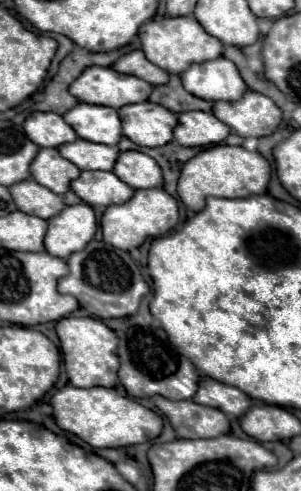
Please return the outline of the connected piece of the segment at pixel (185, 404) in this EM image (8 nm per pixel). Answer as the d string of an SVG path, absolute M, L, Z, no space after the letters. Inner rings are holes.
M154 396L152 400L168 416L168 420L170 420L172 428L176 430L178 438L218 438L218 436L230 432L230 420L226 418L226 414L222 414L216 408L196 404L194 400L178 400L178 402L174 402L174 400L168 400L164 396Z

